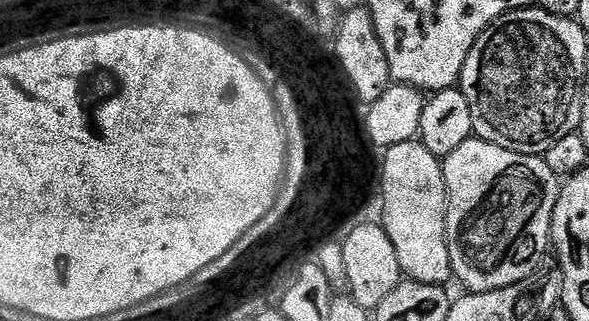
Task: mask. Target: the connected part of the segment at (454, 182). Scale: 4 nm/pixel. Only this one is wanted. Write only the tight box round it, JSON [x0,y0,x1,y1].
[442,136,560,293]

